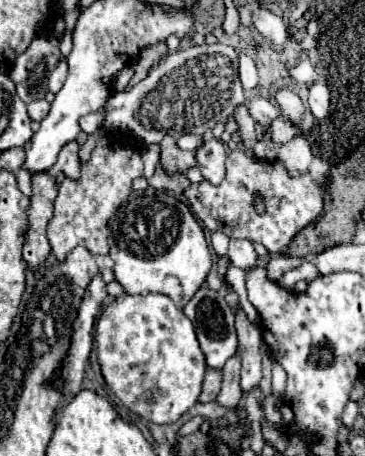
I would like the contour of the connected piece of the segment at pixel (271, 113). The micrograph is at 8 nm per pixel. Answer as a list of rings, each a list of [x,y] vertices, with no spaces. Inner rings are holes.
[[[264,97],[252,99],[248,109],[250,109],[252,117],[256,119],[256,123],[260,123],[260,125],[270,125],[272,121],[280,119],[280,109],[272,101],[268,101]]]

